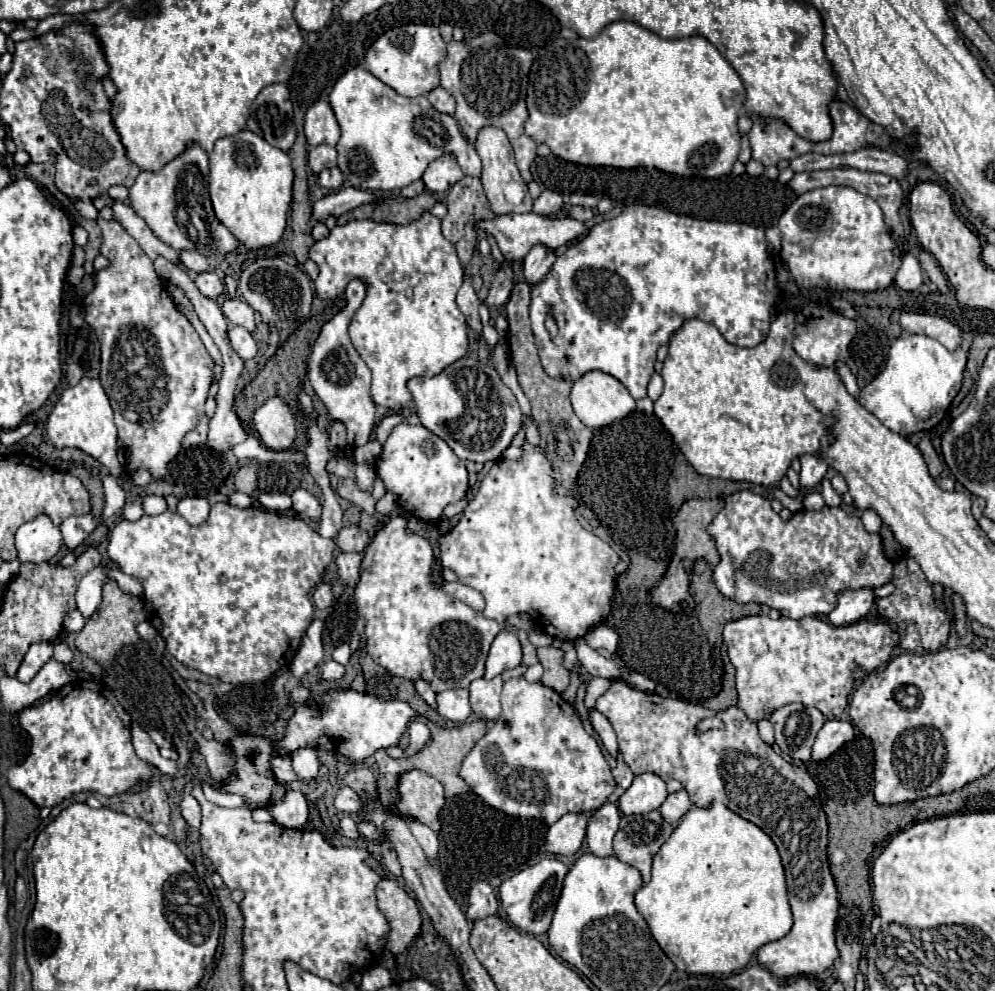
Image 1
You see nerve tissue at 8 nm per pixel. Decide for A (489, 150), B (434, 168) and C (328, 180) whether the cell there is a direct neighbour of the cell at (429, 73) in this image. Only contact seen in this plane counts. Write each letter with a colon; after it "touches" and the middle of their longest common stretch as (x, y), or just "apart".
A: apart
B: apart
C: apart

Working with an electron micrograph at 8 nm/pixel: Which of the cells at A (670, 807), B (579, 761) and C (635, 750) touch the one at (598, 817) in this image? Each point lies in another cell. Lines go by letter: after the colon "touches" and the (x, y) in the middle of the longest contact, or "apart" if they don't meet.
A: apart
B: touches (599, 807)
C: apart

